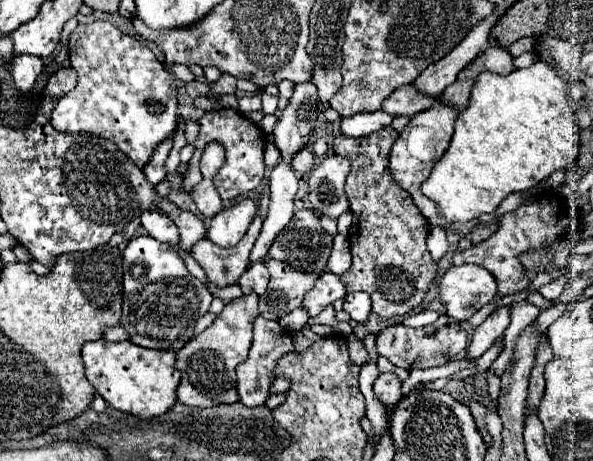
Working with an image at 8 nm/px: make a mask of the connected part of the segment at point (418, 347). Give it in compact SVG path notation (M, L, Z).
M441 314L435 324L421 326L421 328L411 328L411 326L387 326L377 334L377 354L385 356L399 368L435 368L443 366L453 360L461 350L467 348L467 332L461 328L457 320L453 320L447 314Z

